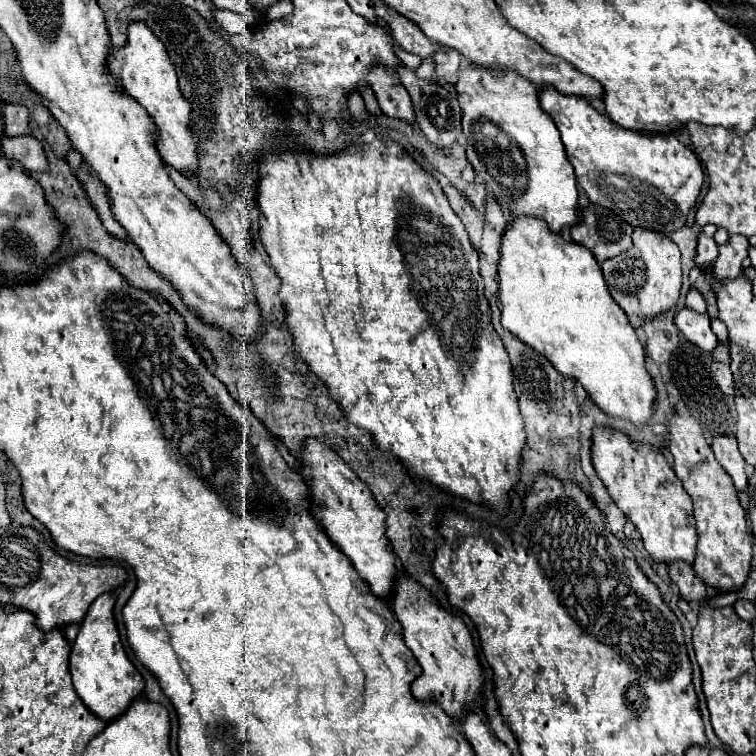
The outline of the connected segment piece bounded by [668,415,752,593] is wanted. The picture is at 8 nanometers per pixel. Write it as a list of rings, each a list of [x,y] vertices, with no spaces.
[[[674,415],[674,419],[668,423],[668,441],[670,447],[668,451],[674,457],[674,471],[680,477],[686,493],[692,497],[694,503],[694,519],[696,519],[696,531],[698,531],[698,545],[696,545],[696,559],[694,559],[694,571],[696,575],[710,587],[714,587],[720,593],[738,593],[748,579],[748,573],[752,569],[752,533],[748,529],[746,523],[746,511],[740,505],[738,499],[738,491],[734,489],[732,479],[728,477],[728,473],[716,463],[712,449],[708,445],[708,441],[704,439],[702,427],[690,417],[684,419],[680,415]]]

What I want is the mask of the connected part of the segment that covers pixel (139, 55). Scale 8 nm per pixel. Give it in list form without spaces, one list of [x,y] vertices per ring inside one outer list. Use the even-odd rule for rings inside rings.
[[[132,21],[128,27],[128,43],[120,49],[112,51],[112,59],[108,61],[110,71],[122,81],[120,87],[134,97],[152,117],[152,121],[156,123],[156,149],[162,155],[162,159],[172,165],[178,171],[188,171],[192,173],[196,169],[196,139],[190,133],[190,123],[188,123],[188,115],[190,115],[190,103],[182,97],[180,87],[178,87],[178,77],[176,77],[176,69],[168,57],[168,51],[164,47],[164,43],[152,33],[152,29],[142,23],[142,21]]]

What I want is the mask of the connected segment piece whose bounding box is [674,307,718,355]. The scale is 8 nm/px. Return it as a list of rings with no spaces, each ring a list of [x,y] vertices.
[[[688,307],[676,311],[674,323],[680,329],[680,333],[696,347],[700,347],[704,353],[712,355],[718,347],[718,337],[710,329],[710,317],[706,313],[696,313]]]

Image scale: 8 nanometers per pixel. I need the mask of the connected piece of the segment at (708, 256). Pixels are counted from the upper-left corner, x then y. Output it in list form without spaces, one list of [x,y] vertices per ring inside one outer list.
[[[704,233],[698,237],[698,257],[696,263],[704,265],[704,263],[714,263],[718,257],[718,249],[714,247],[714,237],[706,237]]]

